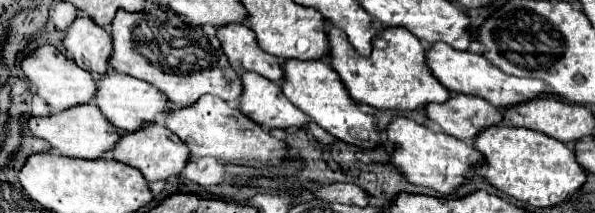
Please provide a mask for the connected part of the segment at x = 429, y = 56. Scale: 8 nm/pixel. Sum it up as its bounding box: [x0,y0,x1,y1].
[424,42,548,108]

